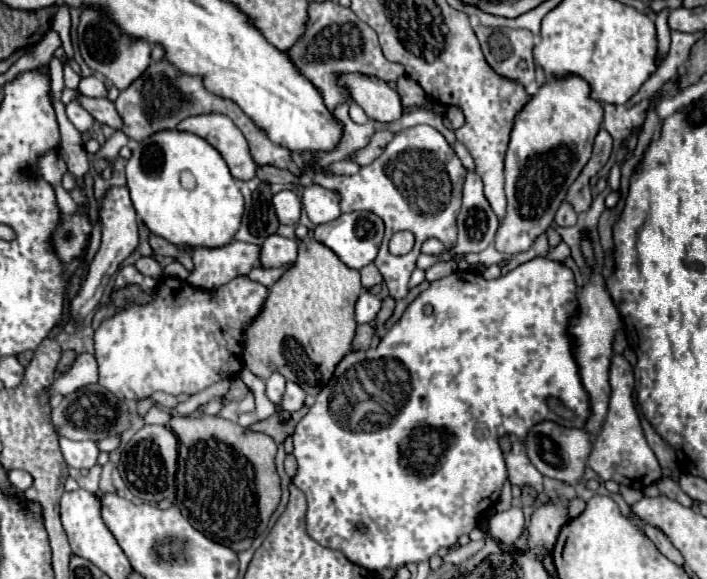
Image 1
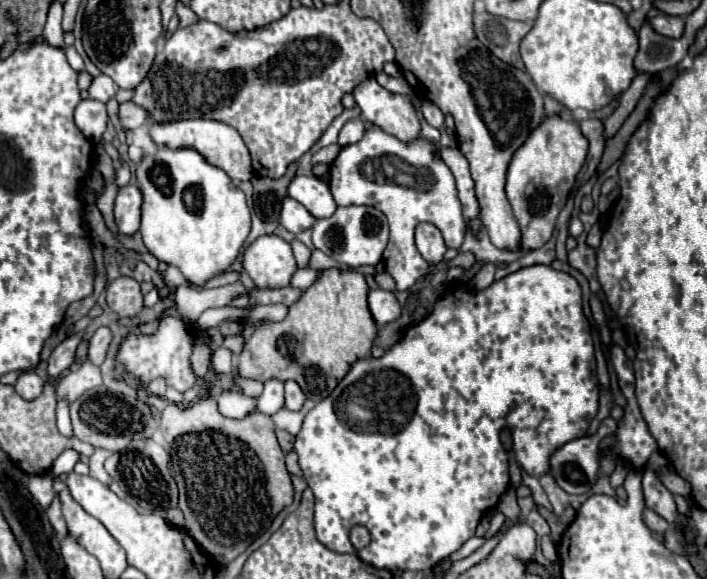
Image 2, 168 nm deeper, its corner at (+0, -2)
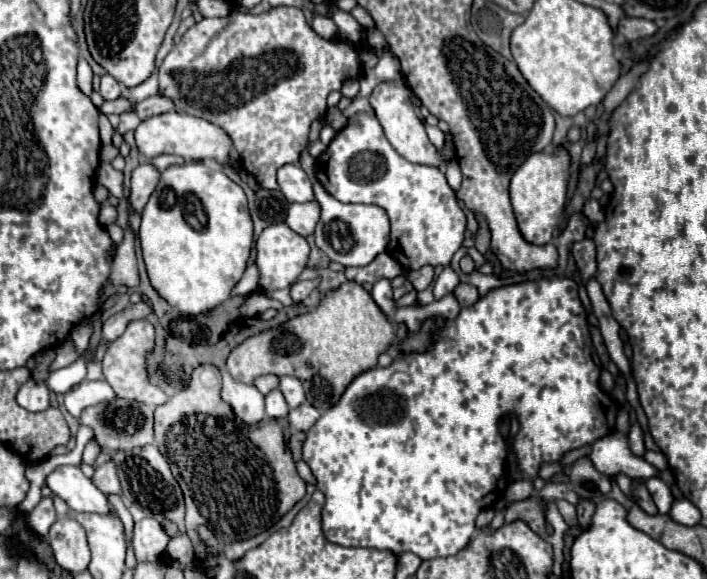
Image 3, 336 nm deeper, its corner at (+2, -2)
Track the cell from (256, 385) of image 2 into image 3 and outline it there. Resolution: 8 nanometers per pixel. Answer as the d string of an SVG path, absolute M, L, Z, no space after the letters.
M261 376L253 384L257 390L261 390L261 394L267 394L269 390L275 390L279 386L279 378L277 376Z

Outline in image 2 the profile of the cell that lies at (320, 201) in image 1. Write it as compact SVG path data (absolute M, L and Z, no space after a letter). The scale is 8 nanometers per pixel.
M295 176L289 184L289 196L301 202L315 218L327 218L337 208L327 182L315 176Z

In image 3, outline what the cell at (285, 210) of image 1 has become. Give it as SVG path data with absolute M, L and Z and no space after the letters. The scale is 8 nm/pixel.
M307 202L307 204L291 204L285 224L301 234L301 236L309 236L315 230L315 224L319 222L319 204L317 202Z

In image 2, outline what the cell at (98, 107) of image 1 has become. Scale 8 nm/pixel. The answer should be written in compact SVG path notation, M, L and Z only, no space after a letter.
M135 102L121 104L119 116L121 116L121 126L127 130L133 130L147 122L147 110L143 110L141 106L135 106Z

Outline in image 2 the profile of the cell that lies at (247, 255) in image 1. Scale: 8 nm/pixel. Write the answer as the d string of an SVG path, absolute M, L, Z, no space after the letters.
M275 234L261 236L247 246L243 266L259 290L289 286L297 270L291 244Z

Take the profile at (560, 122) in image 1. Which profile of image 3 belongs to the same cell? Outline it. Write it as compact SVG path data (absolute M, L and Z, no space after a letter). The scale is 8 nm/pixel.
M565 146L555 148L551 154L535 152L531 154L511 178L511 204L523 238L531 244L547 244L553 238L557 220L563 214L569 186L569 166L571 156Z

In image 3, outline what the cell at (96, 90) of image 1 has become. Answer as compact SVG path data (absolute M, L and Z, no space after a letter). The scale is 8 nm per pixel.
M105 74L105 76L101 78L99 94L101 94L105 100L117 100L117 98L121 96L121 84L119 84L113 76Z

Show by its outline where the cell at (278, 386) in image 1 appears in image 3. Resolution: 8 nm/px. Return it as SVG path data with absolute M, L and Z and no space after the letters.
M279 388L271 390L265 396L265 412L271 418L283 418L283 416L289 414L289 406L287 406L287 402L285 402L285 398L283 398L283 394L281 394Z

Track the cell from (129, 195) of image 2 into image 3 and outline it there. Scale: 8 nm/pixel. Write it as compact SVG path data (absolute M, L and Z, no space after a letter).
M141 164L133 170L131 174L131 194L129 194L129 206L135 212L143 212L143 206L147 204L149 196L153 194L155 186L157 186L157 178L159 178L159 170L149 166L149 164Z

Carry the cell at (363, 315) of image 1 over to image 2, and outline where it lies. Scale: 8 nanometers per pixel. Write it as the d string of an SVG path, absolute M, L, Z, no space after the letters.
M383 288L369 292L369 310L377 322L377 326L385 326L401 316L401 304L395 294Z

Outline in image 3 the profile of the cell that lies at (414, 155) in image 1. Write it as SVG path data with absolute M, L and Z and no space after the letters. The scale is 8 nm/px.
M357 114L349 120L349 124L337 132L327 150L317 158L317 178L325 186L325 190L337 198L339 202L361 202L381 206L391 220L391 240L389 252L405 270L419 270L425 264L431 266L447 266L453 254L463 244L465 234L465 214L457 204L453 188L447 184L445 174L437 166L413 164L399 156L395 148L383 134L381 124L375 116Z

